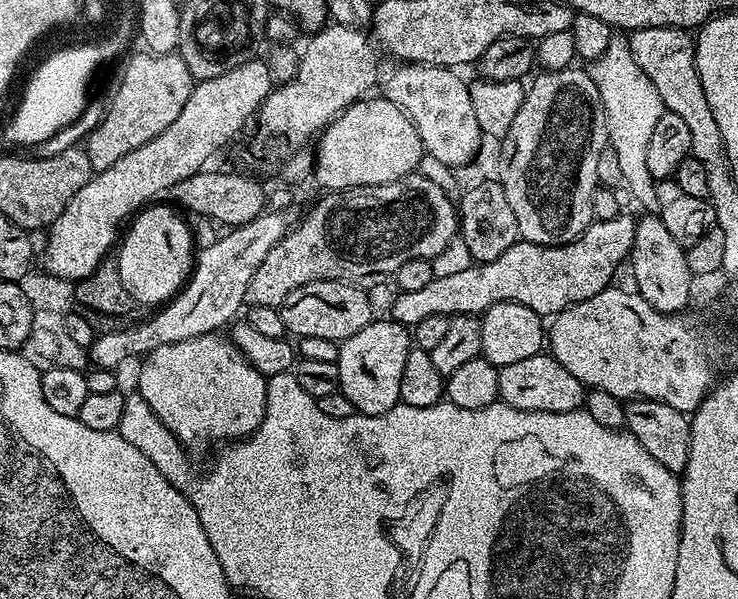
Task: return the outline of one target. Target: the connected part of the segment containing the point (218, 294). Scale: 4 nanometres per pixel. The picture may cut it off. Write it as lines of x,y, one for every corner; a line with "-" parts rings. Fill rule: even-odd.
265,210
261,216
254,218
254,222
246,222
240,228
225,231
214,242
214,246
210,246
199,253
198,259
195,261
184,287
180,289
175,298
167,301
157,311
161,311
157,316
150,317
145,324
140,324
137,328
127,326
118,333
102,333
97,335
96,339
92,341
90,349
91,363
97,368
116,370
119,369
119,364
127,356
138,355
137,357
139,357
141,354
154,351
155,348
163,344
186,342
186,338
198,338
207,332
219,333
223,329
220,328
223,324
225,326
231,325
237,319
236,311
242,306
245,307
250,278
254,278
254,270
258,270
258,266
262,266
262,258
266,258
266,254
270,254
270,250
274,250
274,246
278,242
282,242
282,238
288,233
288,229
293,227
294,219
292,220
292,215
291,211

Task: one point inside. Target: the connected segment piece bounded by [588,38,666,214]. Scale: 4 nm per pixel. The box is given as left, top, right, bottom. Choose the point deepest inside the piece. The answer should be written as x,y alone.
632,107

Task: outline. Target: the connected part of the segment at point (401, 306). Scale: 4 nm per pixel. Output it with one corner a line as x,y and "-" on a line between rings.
624,212
612,219
592,221
578,239
568,244
546,246
519,239
496,261
473,263
472,268
436,277
419,290
397,291
391,319
397,324
415,326
422,318
430,318
430,314
479,317
498,302
518,302
530,306
541,318
555,317
562,309
611,285
618,266
631,255
635,230
635,217

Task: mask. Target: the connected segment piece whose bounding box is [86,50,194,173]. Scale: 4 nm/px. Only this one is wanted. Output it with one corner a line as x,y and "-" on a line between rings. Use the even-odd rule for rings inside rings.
140,50
137,56
130,57
124,68
124,77
112,96
108,113
88,136
86,151
93,173
114,166
114,162
130,154
130,150
162,134
162,130
166,130
166,126
170,126
170,122
182,114
182,106
186,106
186,98
190,98
193,83
184,57
179,54

